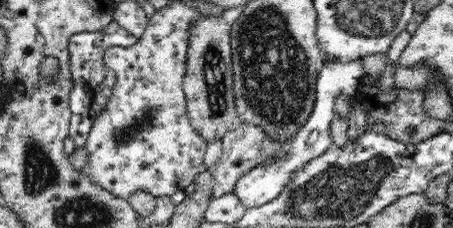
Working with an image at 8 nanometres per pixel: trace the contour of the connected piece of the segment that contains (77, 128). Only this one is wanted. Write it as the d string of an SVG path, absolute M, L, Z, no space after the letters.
M113 19L102 31L82 32L72 35L68 43L70 52L70 72L74 85L70 89L69 104L72 110L69 137L76 149L85 148L88 135L100 112L104 111L115 82L115 74L108 66L101 65L101 58L109 47L130 47L139 40Z

